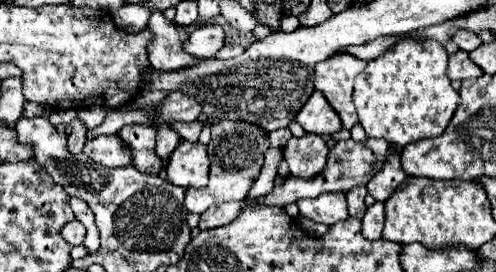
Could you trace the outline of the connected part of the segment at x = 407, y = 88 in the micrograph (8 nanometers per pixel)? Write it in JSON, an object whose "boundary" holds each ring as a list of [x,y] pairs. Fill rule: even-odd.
{"boundary":[[[401,40],[357,76],[353,104],[369,138],[385,138],[397,148],[443,134],[459,106],[459,94],[447,78],[445,48],[435,40]]]}

